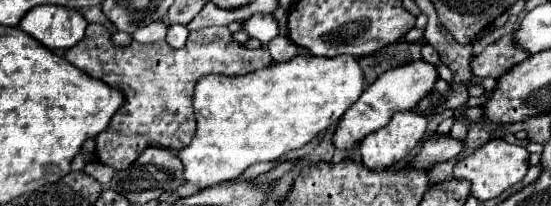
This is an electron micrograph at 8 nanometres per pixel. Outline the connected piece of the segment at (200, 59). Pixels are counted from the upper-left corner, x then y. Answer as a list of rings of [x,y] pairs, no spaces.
[[[88,24],[84,38],[74,48],[66,50],[64,58],[78,70],[124,94],[124,104],[112,116],[108,128],[94,138],[96,158],[114,170],[130,166],[150,144],[178,152],[192,142],[196,130],[192,96],[194,86],[202,76],[240,76],[272,64],[268,50],[246,50],[232,40],[228,28],[218,26],[190,32],[186,46],[174,50],[164,40],[154,44],[132,42],[130,46],[120,48],[110,42],[110,34],[104,26]]]

